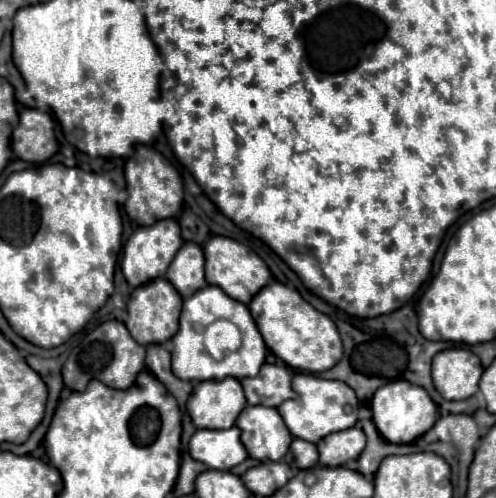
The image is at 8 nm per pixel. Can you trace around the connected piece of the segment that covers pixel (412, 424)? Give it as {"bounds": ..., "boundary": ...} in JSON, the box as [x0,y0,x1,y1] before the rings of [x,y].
{"bounds":[370,379,438,445],"boundary":[[[396,379],[394,383],[386,383],[386,387],[380,387],[374,393],[370,407],[372,407],[374,425],[378,427],[380,435],[396,445],[412,443],[414,439],[422,437],[436,423],[438,417],[438,407],[430,399],[430,395],[422,387],[414,383],[406,383],[404,379]]]}

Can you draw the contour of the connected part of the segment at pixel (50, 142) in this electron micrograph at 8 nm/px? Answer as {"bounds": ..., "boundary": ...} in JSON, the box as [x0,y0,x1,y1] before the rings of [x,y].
{"bounds":[12,109,58,163],"boundary":[[[24,109],[20,115],[20,125],[14,129],[14,135],[12,135],[12,151],[14,151],[14,157],[28,163],[48,161],[58,151],[58,143],[52,129],[52,117],[38,109]]]}

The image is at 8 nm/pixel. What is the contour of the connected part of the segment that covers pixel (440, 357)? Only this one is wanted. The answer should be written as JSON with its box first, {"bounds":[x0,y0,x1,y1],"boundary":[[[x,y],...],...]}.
{"bounds":[432,349,480,401],"boundary":[[[446,349],[432,359],[432,381],[446,401],[462,401],[478,391],[480,359],[468,349]]]}

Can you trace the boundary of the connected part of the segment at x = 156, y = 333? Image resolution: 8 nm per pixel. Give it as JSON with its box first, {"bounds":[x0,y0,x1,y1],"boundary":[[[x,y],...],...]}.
{"bounds":[126,277,182,345],"boundary":[[[162,277],[154,279],[154,281],[146,283],[146,287],[136,287],[132,291],[128,300],[126,327],[128,327],[130,335],[142,345],[164,343],[178,331],[180,307],[182,307],[182,297],[178,295],[178,291],[174,291],[174,287],[170,287],[170,283],[166,283],[166,279],[162,279]]]}

